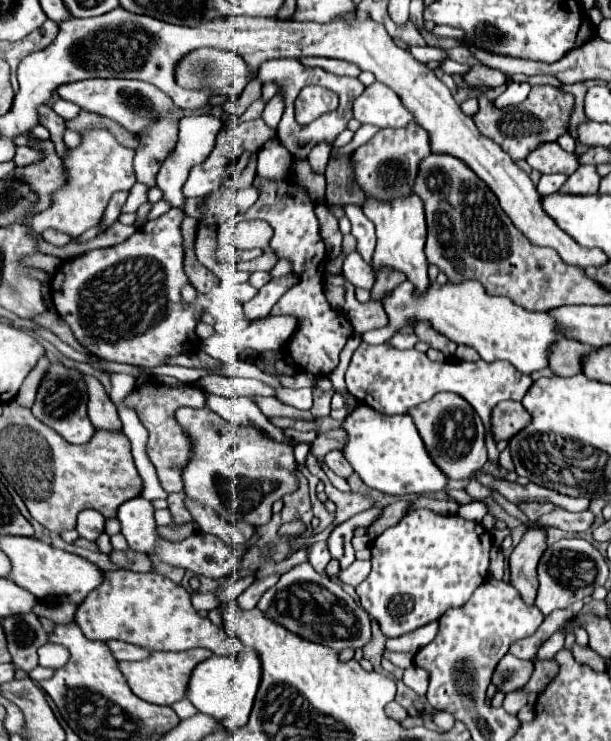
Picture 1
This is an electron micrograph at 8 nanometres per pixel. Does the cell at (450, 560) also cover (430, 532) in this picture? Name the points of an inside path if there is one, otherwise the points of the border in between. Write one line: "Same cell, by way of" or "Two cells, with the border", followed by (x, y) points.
Same cell, by way of (442, 546)

